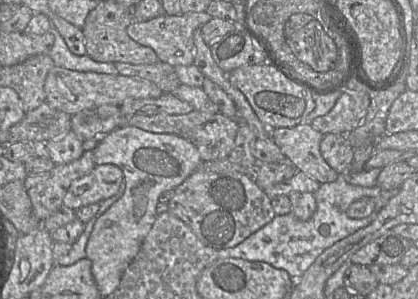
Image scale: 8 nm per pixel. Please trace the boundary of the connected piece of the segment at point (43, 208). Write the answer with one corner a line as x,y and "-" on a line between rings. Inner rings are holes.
91,147
74,161
24,179
24,187
40,223
63,205
63,198
72,182
88,174
95,166

